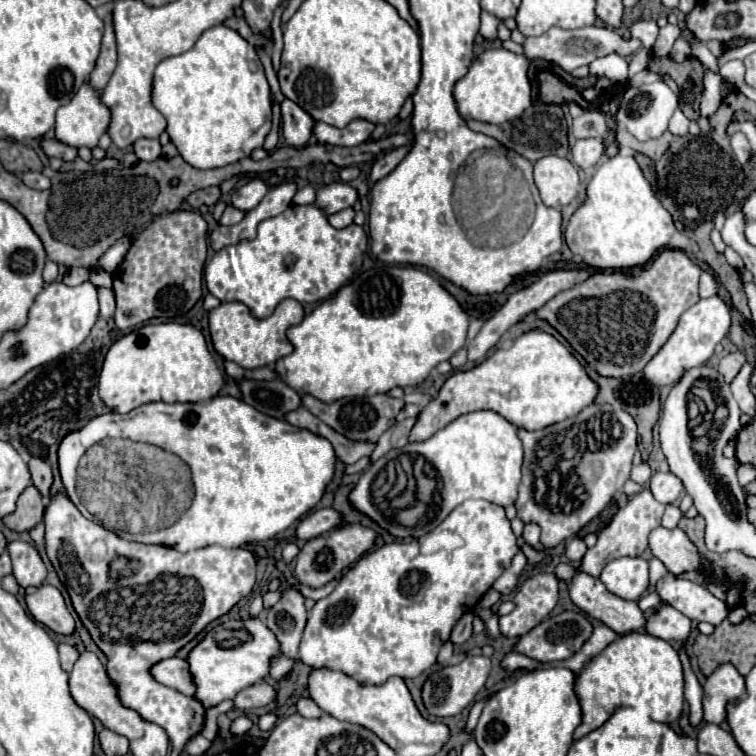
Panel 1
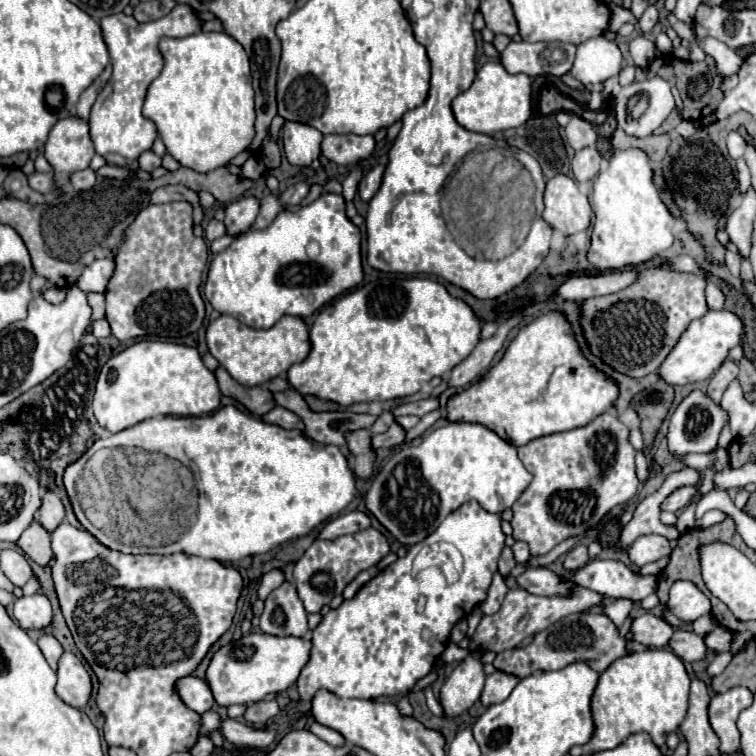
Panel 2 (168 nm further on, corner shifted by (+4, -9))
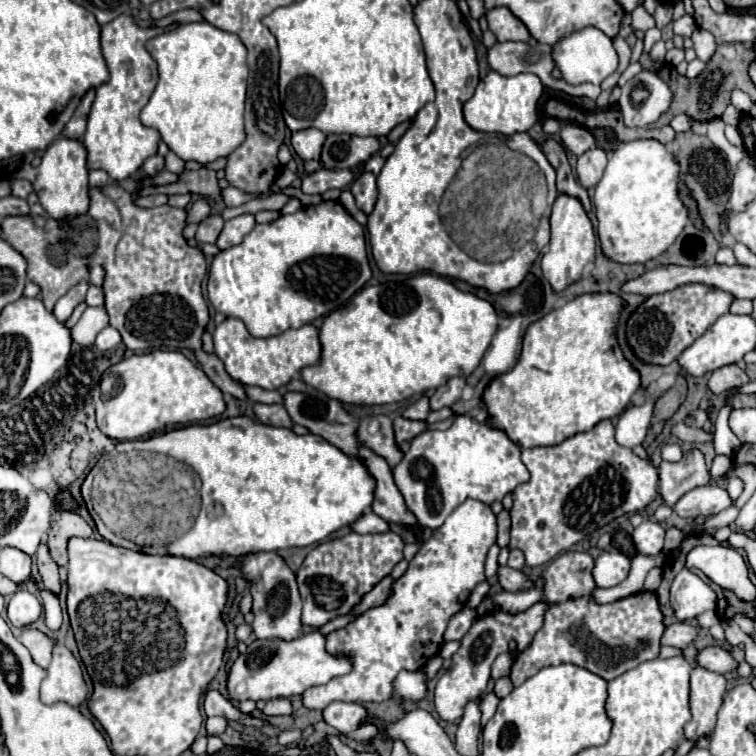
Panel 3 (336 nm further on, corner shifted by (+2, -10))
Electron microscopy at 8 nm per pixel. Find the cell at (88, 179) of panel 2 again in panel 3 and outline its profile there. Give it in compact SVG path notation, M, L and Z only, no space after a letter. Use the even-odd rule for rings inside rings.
M110 184L110 186L106 186L106 188L90 188L90 216L94 218L94 222L96 222L96 226L98 226L98 234L100 234L100 238L98 238L98 250L96 250L96 260L100 260L102 268L104 268L104 272L106 272L106 278L104 278L106 312L108 312L108 316L110 316L110 326L114 326L114 328L120 332L120 336L122 336L126 348L130 348L130 350L134 350L134 352L152 350L152 348L158 348L158 350L160 350L160 348L172 348L172 350L182 350L182 348L186 348L186 350L192 350L194 356L196 356L196 360L198 360L198 366L206 372L206 376L208 376L222 392L228 392L228 394L232 394L232 396L236 396L236 398L240 398L240 400L246 400L246 394L244 394L242 384L240 384L240 382L234 382L234 380L226 374L224 364L218 360L218 356L216 356L216 354L208 354L208 352L202 350L202 332L204 332L204 328L206 328L206 324L208 324L208 304L206 304L206 300L204 300L204 296L202 296L200 284L202 284L202 280L204 280L204 276L206 276L206 272L208 272L208 266L206 266L206 260L204 260L202 252L200 252L198 248L190 248L190 246L186 244L184 236L182 236L182 228L184 228L184 224L186 224L186 210L182 210L182 208L172 208L172 206L168 206L168 204L156 206L156 208L138 208L138 206L132 202L132 196L130 196L124 188Z

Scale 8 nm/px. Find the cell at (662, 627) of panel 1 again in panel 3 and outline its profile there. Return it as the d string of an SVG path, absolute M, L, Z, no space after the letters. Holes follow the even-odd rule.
M710 646L710 648L704 648L700 650L698 654L698 664L712 670L712 672L718 672L718 674L728 674L728 672L736 672L738 668L738 662L732 658L732 654L724 648L716 648L716 646Z

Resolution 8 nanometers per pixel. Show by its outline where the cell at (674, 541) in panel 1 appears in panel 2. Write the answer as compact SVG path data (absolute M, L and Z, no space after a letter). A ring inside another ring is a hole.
M642 535L632 543L632 547L628 551L630 561L636 563L638 567L660 561L670 555L672 555L672 547L670 547L668 539L664 539L662 535Z

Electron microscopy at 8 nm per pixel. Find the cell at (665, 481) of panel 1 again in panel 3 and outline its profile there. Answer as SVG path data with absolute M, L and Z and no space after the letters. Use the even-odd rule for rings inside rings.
M710 482L706 486L698 486L698 488L690 490L688 494L684 494L676 502L674 512L680 518L696 520L700 516L714 516L732 504L734 504L734 500L728 496L728 492L724 488L720 488L718 484Z

